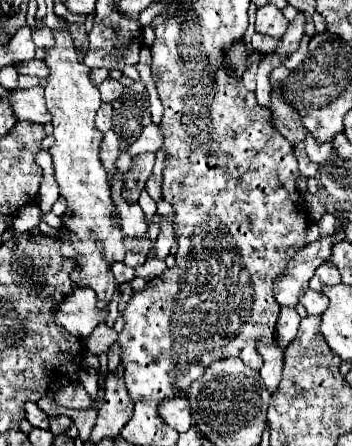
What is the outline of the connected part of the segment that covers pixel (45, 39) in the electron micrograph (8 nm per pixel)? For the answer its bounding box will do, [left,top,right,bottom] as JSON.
[31,27,53,47]

